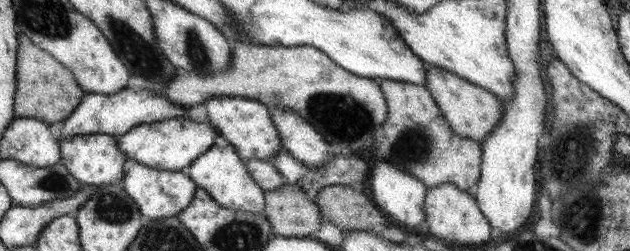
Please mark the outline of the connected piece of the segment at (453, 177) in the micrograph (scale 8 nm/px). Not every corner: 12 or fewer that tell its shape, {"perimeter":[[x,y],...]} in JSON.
{"perimeter":[[381,80],[375,157],[428,188],[480,181],[483,147],[425,86]]}

